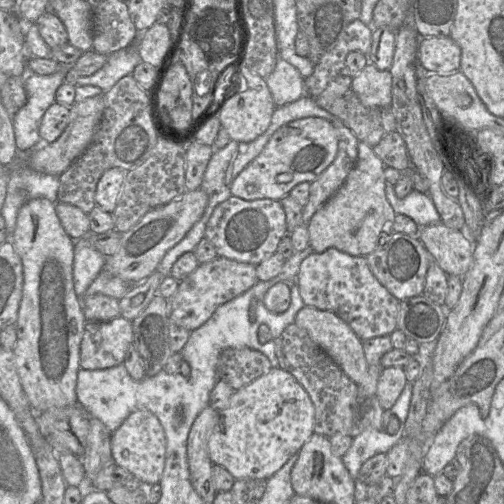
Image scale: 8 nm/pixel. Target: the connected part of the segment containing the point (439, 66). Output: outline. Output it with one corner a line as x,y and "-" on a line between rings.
421,37
417,60
427,71
459,71
461,48
450,37

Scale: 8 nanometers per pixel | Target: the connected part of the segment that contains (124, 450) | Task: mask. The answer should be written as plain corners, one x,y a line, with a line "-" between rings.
146,409
135,410
112,432
112,461
143,484
159,484
165,466
166,436
156,415

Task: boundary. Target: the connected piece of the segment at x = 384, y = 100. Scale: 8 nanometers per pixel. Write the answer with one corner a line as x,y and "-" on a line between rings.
369,63
352,80
351,90
369,108
389,107
392,103
392,76

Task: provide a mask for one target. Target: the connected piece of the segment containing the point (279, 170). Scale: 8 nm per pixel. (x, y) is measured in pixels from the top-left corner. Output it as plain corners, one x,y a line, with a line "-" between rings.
306,117
277,129
260,154
233,180
232,196
246,201
281,200
301,182
314,181
335,159
338,152
336,129
332,122
320,117

